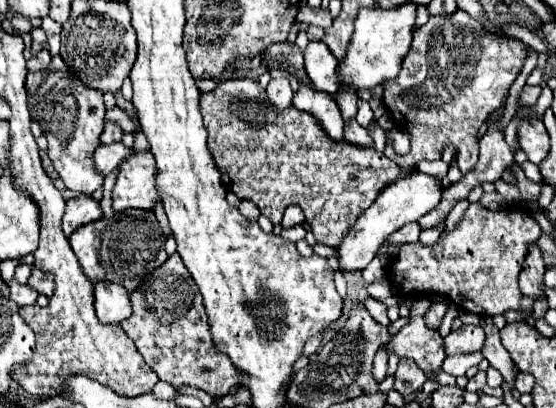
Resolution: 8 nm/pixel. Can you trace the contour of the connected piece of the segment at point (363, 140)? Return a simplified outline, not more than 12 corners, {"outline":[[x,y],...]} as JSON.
{"outline":[[349,119],[343,129],[343,139],[359,145],[373,147],[365,127]]}

